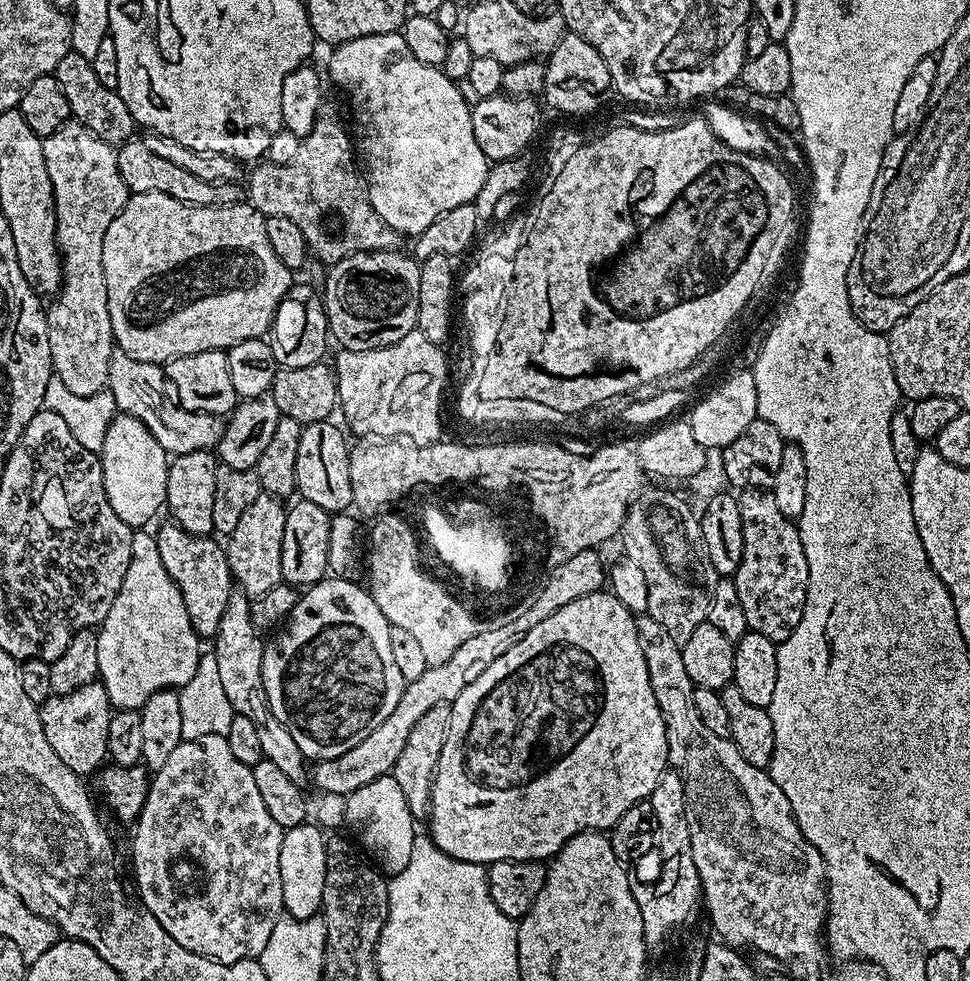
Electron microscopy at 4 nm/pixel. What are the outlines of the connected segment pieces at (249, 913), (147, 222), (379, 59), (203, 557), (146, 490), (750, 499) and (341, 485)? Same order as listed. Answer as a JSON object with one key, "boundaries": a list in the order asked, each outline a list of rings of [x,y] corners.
{"boundaries":[[[[206,734],[202,738],[193,740],[181,740],[178,746],[171,751],[166,764],[154,772],[148,785],[148,797],[144,808],[140,812],[140,819],[135,821],[136,837],[132,840],[132,868],[136,871],[136,888],[140,891],[139,903],[178,942],[178,946],[186,946],[194,954],[208,956],[223,964],[233,964],[239,960],[258,958],[262,950],[266,950],[266,942],[270,942],[270,934],[274,926],[280,921],[284,912],[284,899],[282,898],[282,870],[280,869],[280,855],[282,854],[282,838],[285,829],[270,818],[270,810],[266,810],[266,802],[262,802],[262,793],[254,783],[254,774],[249,765],[238,762],[230,751],[227,735],[215,736]]],[[[138,194],[129,195],[126,206],[110,222],[110,230],[106,230],[106,238],[102,242],[102,270],[106,274],[106,290],[110,306],[110,322],[112,323],[112,339],[121,353],[134,358],[143,364],[153,366],[167,365],[174,358],[182,358],[186,354],[198,354],[206,350],[227,350],[238,342],[258,340],[269,335],[272,319],[282,302],[282,298],[291,290],[294,283],[293,269],[287,268],[274,252],[270,237],[266,234],[266,218],[257,212],[251,204],[226,204],[218,208],[199,208],[193,204],[178,202],[178,198],[170,198],[170,194]]],[[[400,32],[390,34],[374,34],[366,38],[354,38],[345,44],[335,45],[331,49],[332,57],[328,60],[327,79],[337,84],[342,91],[348,95],[348,100],[352,103],[352,116],[356,119],[356,124],[360,127],[360,140],[358,136],[358,156],[362,161],[362,172],[366,177],[366,187],[368,197],[374,206],[374,210],[384,221],[399,232],[401,237],[415,238],[438,218],[438,214],[446,214],[446,210],[454,210],[454,206],[462,206],[475,201],[478,190],[482,190],[482,182],[486,182],[486,174],[490,167],[490,162],[486,154],[482,154],[482,149],[478,147],[478,142],[474,142],[474,126],[472,125],[472,110],[469,101],[464,101],[464,96],[459,92],[457,81],[451,80],[444,72],[443,67],[435,68],[426,66],[426,62],[418,62],[414,58],[414,53],[410,51],[410,46],[406,46],[406,38]]],[[[167,522],[155,533],[162,564],[178,586],[190,614],[190,624],[201,638],[215,637],[222,616],[226,614],[226,602],[234,591],[232,571],[228,565],[227,551],[213,537],[192,535],[182,530],[175,522]]],[[[117,414],[106,432],[106,442],[102,453],[104,465],[104,485],[114,506],[114,514],[122,518],[129,528],[143,529],[156,516],[159,508],[165,507],[168,498],[169,453],[154,438],[137,416]]],[[[745,487],[741,492],[744,493],[739,493],[737,504],[741,514],[742,552],[734,575],[738,597],[748,623],[747,631],[766,634],[766,638],[779,645],[790,638],[790,634],[794,634],[794,626],[802,622],[802,610],[808,593],[806,550],[802,546],[799,527],[778,510],[771,490]]],[[[327,419],[304,425],[302,442],[298,444],[296,492],[299,499],[314,502],[314,506],[322,506],[329,514],[347,513],[352,508],[350,443],[344,437],[345,429],[332,423]]]]}

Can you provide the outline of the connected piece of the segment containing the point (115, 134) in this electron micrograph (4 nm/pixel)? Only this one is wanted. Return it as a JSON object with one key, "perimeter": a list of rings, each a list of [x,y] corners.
{"perimeter":[[[70,51],[66,54],[66,58],[62,58],[62,62],[58,62],[54,75],[62,86],[62,94],[66,94],[66,102],[70,102],[71,119],[75,123],[86,126],[86,130],[90,130],[98,138],[113,146],[126,144],[137,135],[138,125],[130,114],[130,106],[122,102],[115,88],[102,86],[98,74],[94,74],[91,60],[82,58],[82,54]]]}

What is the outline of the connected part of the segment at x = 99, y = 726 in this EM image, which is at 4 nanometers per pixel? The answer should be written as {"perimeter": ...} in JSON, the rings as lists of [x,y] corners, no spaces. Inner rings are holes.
{"perimeter":[[[103,683],[82,685],[65,696],[52,695],[39,705],[39,710],[46,742],[50,742],[54,754],[58,754],[58,758],[62,758],[76,776],[88,778],[92,771],[95,773],[105,763],[103,760],[108,756],[108,731],[114,709]]]}

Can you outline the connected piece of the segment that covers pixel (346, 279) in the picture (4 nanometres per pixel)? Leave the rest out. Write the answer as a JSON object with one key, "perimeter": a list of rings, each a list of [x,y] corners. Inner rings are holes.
{"perimeter":[[[393,250],[391,252],[359,252],[350,258],[342,258],[337,264],[331,265],[327,269],[328,282],[322,287],[322,299],[324,301],[324,309],[328,315],[328,330],[333,341],[340,343],[339,347],[346,352],[365,352],[366,350],[374,350],[382,346],[390,346],[394,342],[398,342],[402,338],[406,338],[406,334],[417,331],[416,323],[418,322],[418,278],[420,277],[419,263],[411,255],[403,256],[403,251]]]}

